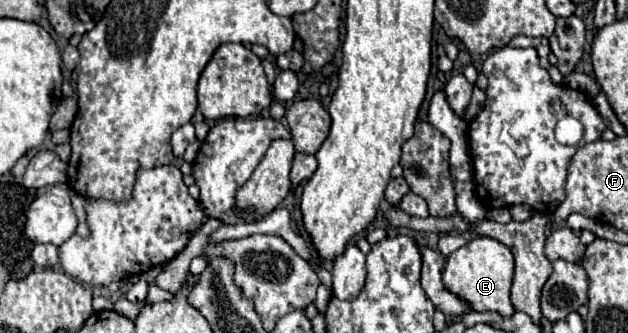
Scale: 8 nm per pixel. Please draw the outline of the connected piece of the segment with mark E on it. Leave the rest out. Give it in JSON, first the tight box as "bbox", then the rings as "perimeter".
{"bbox":[442,237,514,317],"perimeter":[[[476,237],[448,257],[442,283],[458,299],[466,301],[472,311],[492,311],[500,313],[502,317],[510,317],[514,313],[514,307],[510,303],[512,275],[514,275],[512,251],[496,239]]]}

